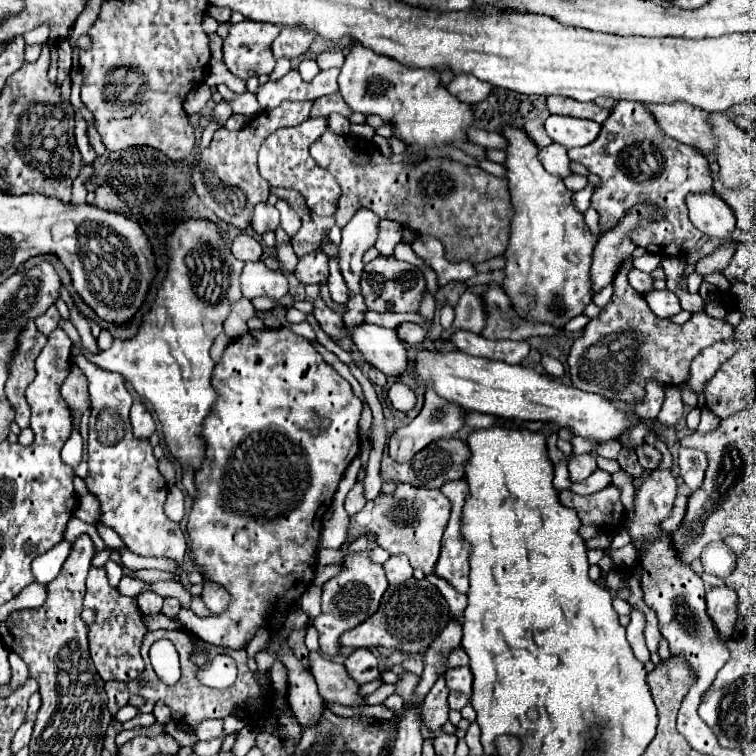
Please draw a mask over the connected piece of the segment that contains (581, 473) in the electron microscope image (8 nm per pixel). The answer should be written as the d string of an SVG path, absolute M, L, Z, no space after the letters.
M586 452L586 454L574 454L568 460L568 470L570 470L570 480L572 482L580 482L580 480L588 478L596 468L598 468L596 456L592 456L590 452Z

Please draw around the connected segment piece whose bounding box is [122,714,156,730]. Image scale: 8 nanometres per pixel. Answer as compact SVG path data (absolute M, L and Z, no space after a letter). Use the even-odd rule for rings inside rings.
M138 714L138 716L134 716L132 720L124 722L122 726L124 726L126 730L130 730L130 728L136 728L136 726L148 726L148 724L154 724L154 722L156 722L154 714Z

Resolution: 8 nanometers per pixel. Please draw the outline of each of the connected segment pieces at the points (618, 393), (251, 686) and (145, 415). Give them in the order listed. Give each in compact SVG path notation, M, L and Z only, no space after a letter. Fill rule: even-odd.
M632 258L620 264L612 282L612 300L588 322L568 356L570 378L576 388L626 404L634 404L642 398L644 382L650 378L666 386L686 382L690 378L690 362L696 354L720 340L736 340L734 326L726 320L708 316L706 310L692 314L686 324L670 324L670 320L652 316L644 296L628 284L628 272L632 268Z
M148 630L148 636L144 636L142 648L140 648L140 654L142 654L142 658L144 658L144 662L146 662L146 670L144 670L136 680L132 680L132 682L108 680L106 686L104 686L104 690L106 690L106 694L108 694L108 710L110 710L110 714L116 714L122 706L126 706L126 704L128 704L128 696L140 694L140 696L146 698L146 704L140 708L140 712L150 712L152 706L154 706L158 700L162 700L172 712L176 712L176 716L182 716L182 724L184 724L186 728L190 728L190 730L196 728L198 724L202 724L204 720L210 720L210 718L226 718L226 716L230 716L230 714L234 714L242 704L248 704L248 708L250 708L248 712L250 712L250 720L252 720L252 722L260 722L260 718L266 720L266 718L270 716L270 700L272 700L272 696L274 696L274 686L272 686L272 682L270 682L270 672L266 672L266 682L260 684L258 672L256 672L256 670L250 670L248 664L246 664L246 650L244 650L244 648L240 648L240 650L230 650L230 652L232 652L232 658L234 658L236 664L238 664L238 678L236 678L236 682L234 682L230 688L222 688L222 690L218 690L218 688L208 688L208 686L204 686L204 684L200 684L200 682L196 680L196 668L193 668L194 664L190 662L192 650L196 646L206 651L207 648L212 649L212 654L213 649L225 649L224 647L209 645L201 639L194 643L192 634L186 630ZM160 638L170 638L170 640L174 642L178 654L180 654L182 676L180 676L180 680L178 680L174 686L164 684L164 682L156 676L154 668L150 666L148 648L150 648L156 640L160 640Z
M136 400L132 404L132 410L130 410L130 424L132 424L132 434L136 438L150 438L154 434L154 418L152 414L146 410L146 406Z

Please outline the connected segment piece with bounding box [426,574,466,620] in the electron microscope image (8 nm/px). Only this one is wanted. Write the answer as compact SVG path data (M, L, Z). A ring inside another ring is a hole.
M428 574L426 580L430 580L432 584L436 584L436 588L438 588L438 590L442 592L442 596L446 598L446 602L448 602L448 606L450 606L450 618L460 620L460 618L462 618L462 612L464 612L464 608L466 608L466 594L456 592L446 580L442 580L442 578L434 576L434 574Z

